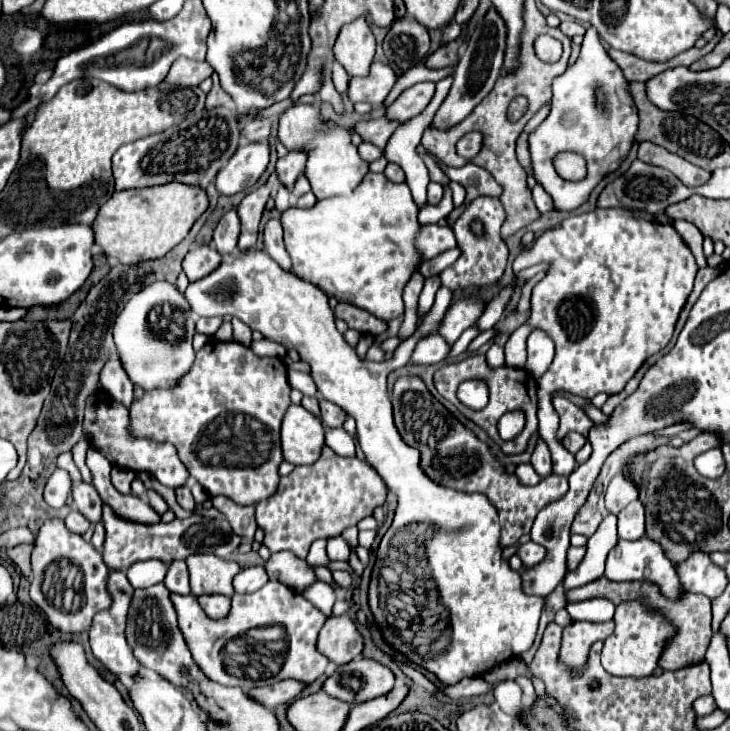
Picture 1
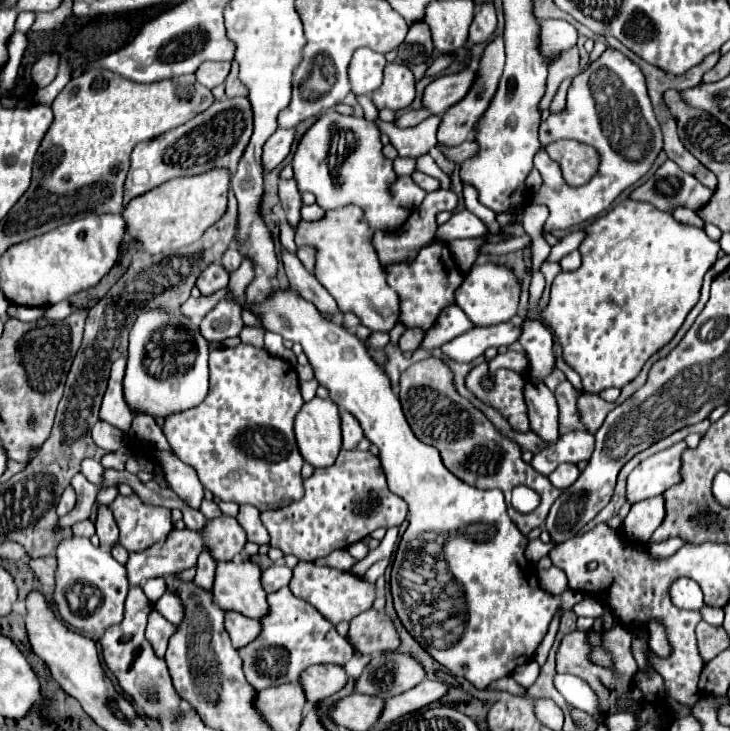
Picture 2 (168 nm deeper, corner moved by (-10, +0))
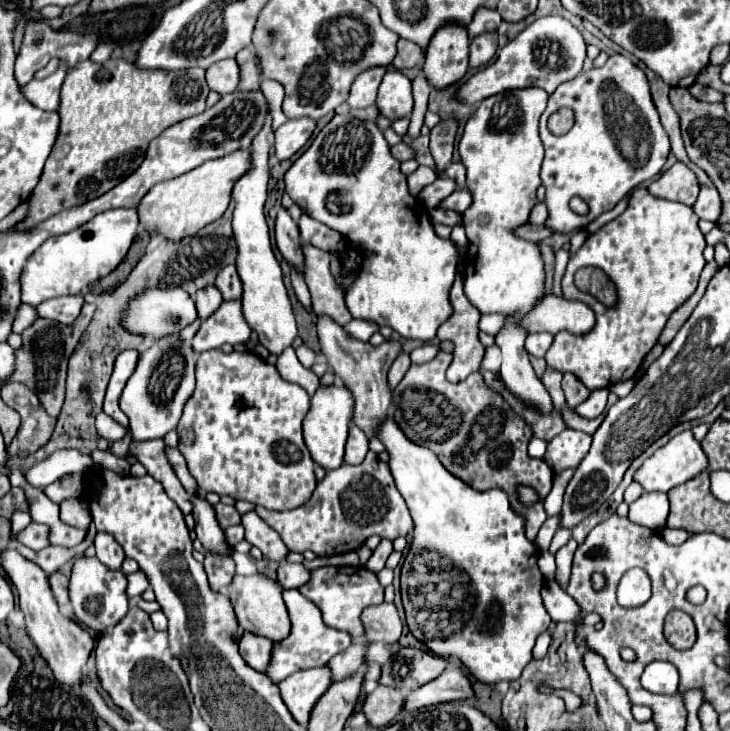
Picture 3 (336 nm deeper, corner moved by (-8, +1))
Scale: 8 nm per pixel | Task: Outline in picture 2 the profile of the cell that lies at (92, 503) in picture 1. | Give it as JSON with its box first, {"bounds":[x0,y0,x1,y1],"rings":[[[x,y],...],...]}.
{"bounds":[95,504,119,548],"rings":[[[99,504],[97,506],[97,520],[95,520],[95,528],[97,528],[97,536],[101,540],[103,548],[113,548],[117,544],[117,536],[119,536],[119,528],[115,524],[115,518],[111,516],[111,510],[107,504]]]}

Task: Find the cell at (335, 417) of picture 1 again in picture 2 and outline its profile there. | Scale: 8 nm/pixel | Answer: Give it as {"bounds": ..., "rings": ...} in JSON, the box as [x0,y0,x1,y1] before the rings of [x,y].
{"bounds":[341,412,363,450],"rings":[[[341,412],[341,434],[343,434],[345,450],[353,450],[357,446],[357,442],[363,438],[363,430],[361,430],[359,422],[349,412]]]}

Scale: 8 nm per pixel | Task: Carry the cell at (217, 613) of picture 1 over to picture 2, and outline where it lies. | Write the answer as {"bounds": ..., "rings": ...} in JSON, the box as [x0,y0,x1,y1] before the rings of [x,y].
{"bounds":[225,610,259,648],"rings":[[[225,610],[225,628],[231,636],[231,642],[235,648],[247,646],[259,636],[259,620],[251,620],[247,616],[239,616],[239,612],[227,612]]]}

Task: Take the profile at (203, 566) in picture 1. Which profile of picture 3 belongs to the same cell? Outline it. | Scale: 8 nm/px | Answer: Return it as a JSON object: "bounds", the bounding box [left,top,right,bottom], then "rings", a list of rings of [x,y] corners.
{"bounds":[229,575,289,643],"rings":[[[235,575],[231,587],[229,587],[229,599],[235,607],[235,613],[237,613],[237,621],[239,625],[253,633],[253,635],[261,635],[261,637],[267,637],[271,639],[273,643],[285,639],[285,635],[289,635],[289,613],[287,613],[287,607],[283,603],[283,597],[281,597],[281,589],[275,581],[263,577],[263,575],[251,575],[251,577],[241,577],[241,575]]]}

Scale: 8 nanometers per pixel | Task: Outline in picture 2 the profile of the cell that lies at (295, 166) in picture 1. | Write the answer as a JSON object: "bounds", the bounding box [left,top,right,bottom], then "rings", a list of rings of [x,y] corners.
{"bounds":[279,178,301,228],"rings":[[[289,178],[289,180],[283,180],[279,182],[279,198],[281,198],[281,204],[287,212],[287,220],[289,224],[295,228],[297,222],[301,220],[299,216],[299,210],[301,210],[301,192],[295,184],[295,178]]]}

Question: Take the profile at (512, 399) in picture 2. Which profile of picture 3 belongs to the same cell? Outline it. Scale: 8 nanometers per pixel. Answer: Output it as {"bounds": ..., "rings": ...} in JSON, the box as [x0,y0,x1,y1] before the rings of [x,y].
{"bounds":[437,273,485,383],"rings":[[[458,273],[453,283],[453,291],[451,291],[451,305],[455,309],[453,311],[455,315],[447,323],[443,323],[439,327],[439,331],[437,331],[439,341],[451,341],[455,345],[455,349],[453,349],[453,363],[447,369],[447,379],[455,381],[455,383],[465,379],[473,371],[479,371],[481,369],[481,359],[483,359],[483,353],[485,353],[485,347],[479,343],[479,337],[477,337],[477,333],[479,333],[477,323],[481,319],[481,313],[475,311],[473,305],[469,303],[469,299],[465,297],[465,293],[463,293],[463,279],[464,274]]]}

